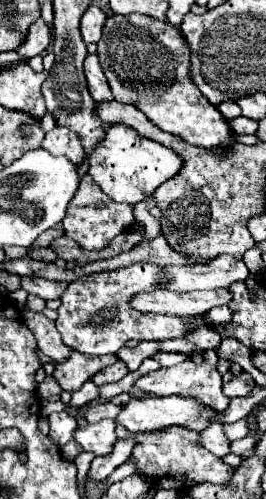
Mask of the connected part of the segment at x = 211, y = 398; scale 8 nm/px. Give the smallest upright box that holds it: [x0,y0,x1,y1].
[135,359,229,411]

